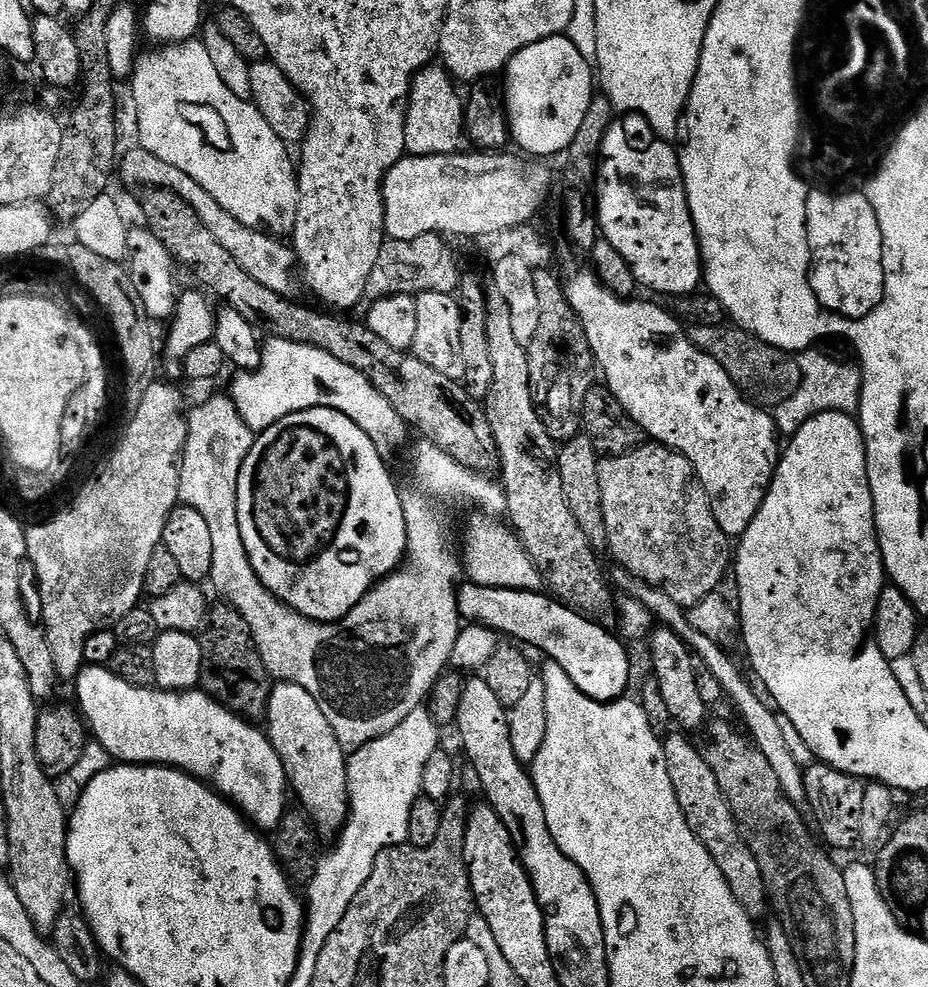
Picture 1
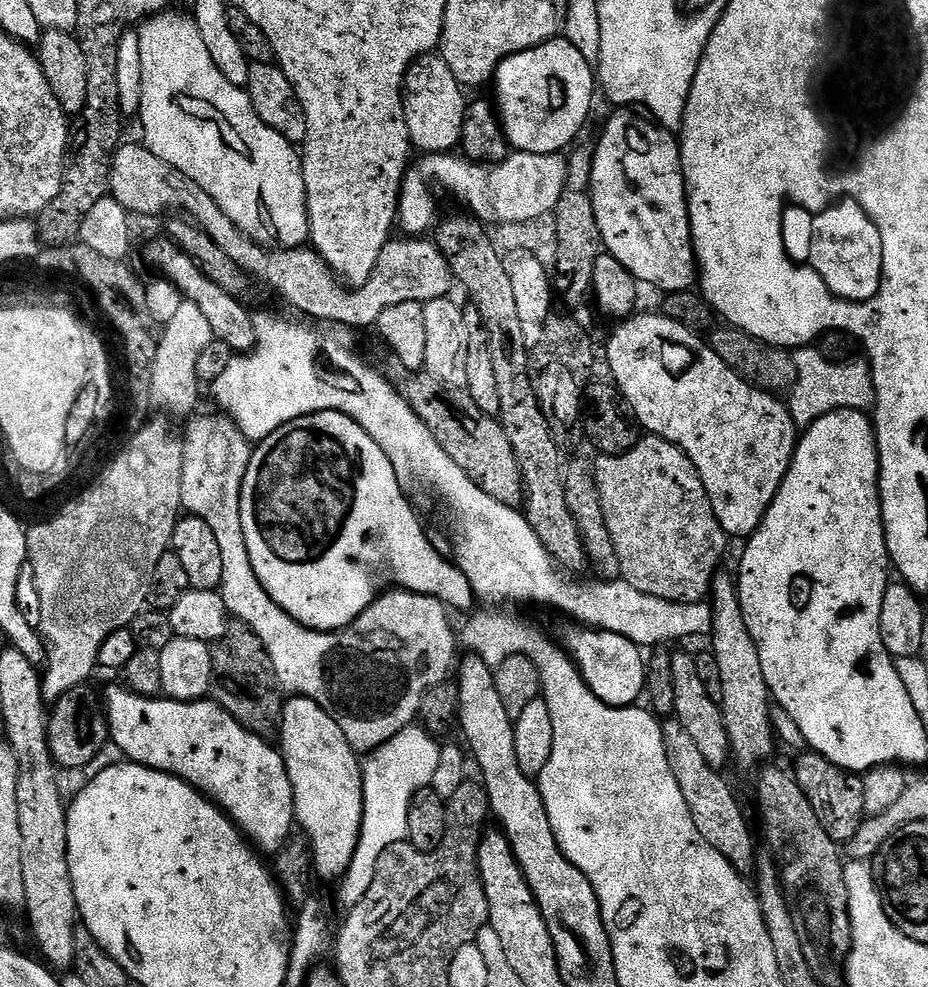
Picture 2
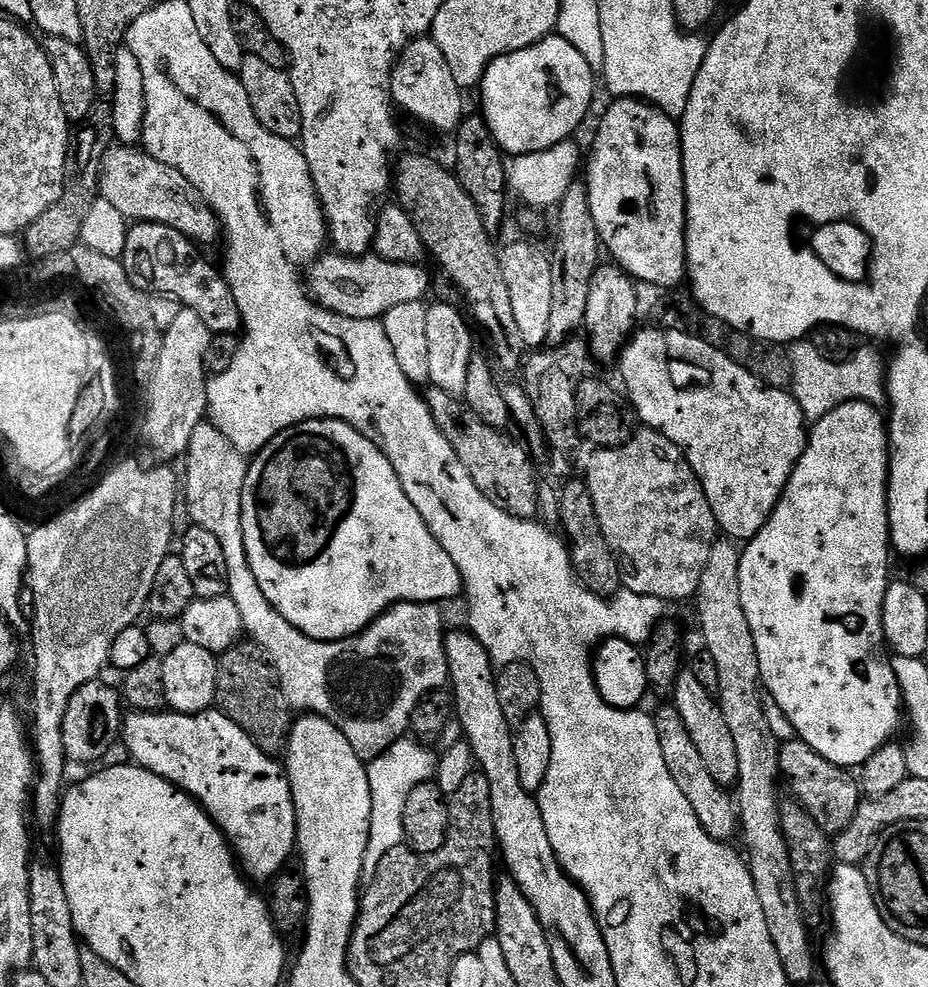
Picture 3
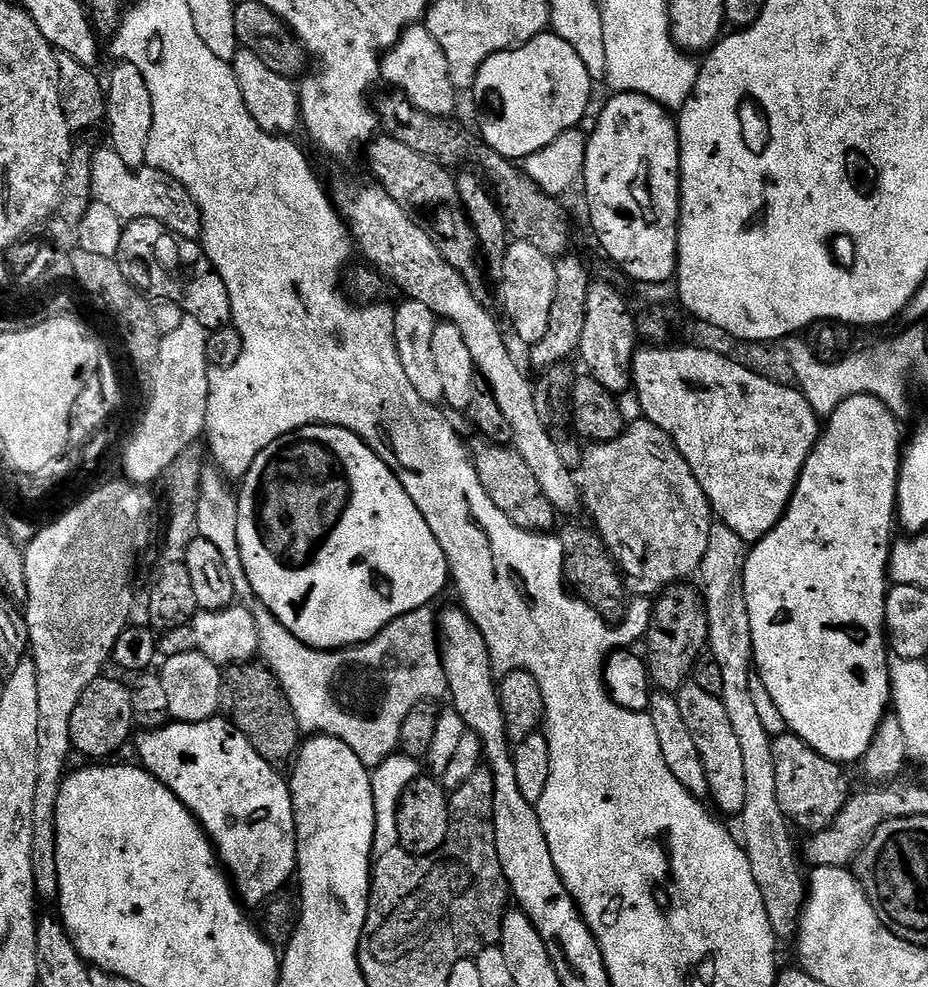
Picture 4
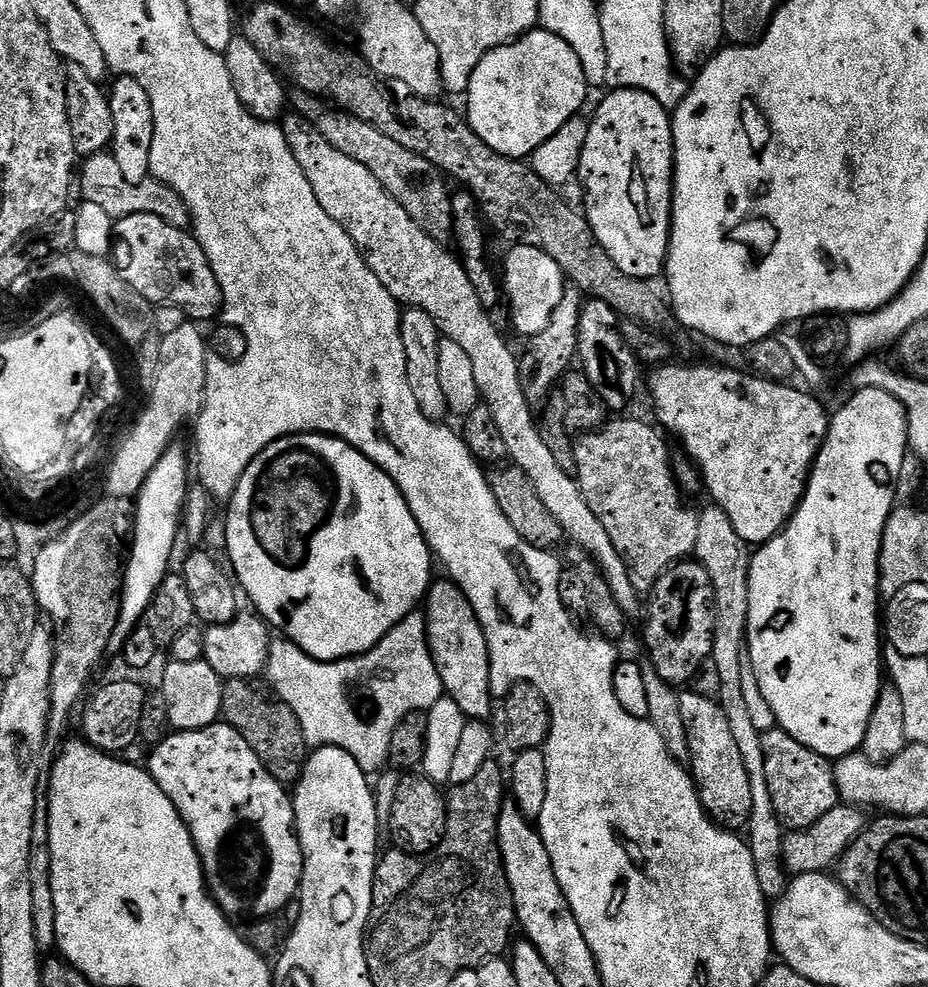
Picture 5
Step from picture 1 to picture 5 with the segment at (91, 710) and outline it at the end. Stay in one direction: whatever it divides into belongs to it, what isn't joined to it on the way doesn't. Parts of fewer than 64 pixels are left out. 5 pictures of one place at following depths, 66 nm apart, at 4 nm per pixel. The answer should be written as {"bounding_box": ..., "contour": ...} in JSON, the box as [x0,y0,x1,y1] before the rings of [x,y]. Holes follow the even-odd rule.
{"bounding_box":[146,722,304,918],"contour":[[[217,722],[208,728],[199,728],[193,732],[173,731],[161,744],[155,745],[149,752],[152,753],[148,756],[146,771],[152,775],[154,782],[158,782],[162,794],[166,794],[166,798],[170,798],[170,802],[174,802],[182,822],[186,822],[204,867],[204,882],[208,885],[212,899],[224,911],[225,916],[229,918],[237,918],[236,916],[272,918],[280,914],[276,912],[282,911],[291,900],[293,903],[297,899],[300,890],[300,879],[304,869],[304,855],[300,849],[300,839],[296,836],[296,815],[292,809],[292,798],[289,789],[285,785],[279,784],[269,774],[268,768],[260,761],[258,754],[254,754],[254,750],[250,750],[250,742],[246,742],[246,738],[242,738],[242,734],[238,734],[238,730],[231,728],[227,722]]]}

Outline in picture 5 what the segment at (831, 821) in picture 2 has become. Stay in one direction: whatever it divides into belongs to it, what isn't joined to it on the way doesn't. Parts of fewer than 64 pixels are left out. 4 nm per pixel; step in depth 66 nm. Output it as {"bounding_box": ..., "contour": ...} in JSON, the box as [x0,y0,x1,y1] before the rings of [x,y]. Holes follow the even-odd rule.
{"bounding_box":[760,726,841,830],"contour":[[[777,726],[763,733],[760,737],[764,751],[764,765],[766,766],[766,786],[770,786],[770,802],[774,802],[774,810],[778,814],[780,823],[788,830],[799,830],[814,826],[822,814],[830,814],[836,804],[841,803],[836,785],[836,770],[833,761],[826,756],[820,756],[814,750],[802,746],[793,736]]]}

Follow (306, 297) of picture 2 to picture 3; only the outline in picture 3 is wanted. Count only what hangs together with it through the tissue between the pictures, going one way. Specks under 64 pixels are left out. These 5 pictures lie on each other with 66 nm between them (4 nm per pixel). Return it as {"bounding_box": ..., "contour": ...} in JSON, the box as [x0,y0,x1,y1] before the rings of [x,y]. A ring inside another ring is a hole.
{"bounding_box":[99,146,428,320],"contour":[[[113,146],[106,150],[100,165],[99,195],[110,206],[122,210],[130,222],[165,224],[197,246],[212,244],[222,236],[215,212],[200,197],[200,191],[174,166],[166,166],[136,146]],[[321,255],[306,268],[306,292],[319,307],[354,320],[380,320],[394,306],[427,297],[428,272],[419,263],[390,262],[381,256]]]}

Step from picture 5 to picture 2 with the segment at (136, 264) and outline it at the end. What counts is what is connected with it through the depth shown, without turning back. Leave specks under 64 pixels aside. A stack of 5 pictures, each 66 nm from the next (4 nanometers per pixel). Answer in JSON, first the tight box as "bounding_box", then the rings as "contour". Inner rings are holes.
{"bounding_box":[144,238,256,354],"contour":[[[161,238],[161,240],[150,241],[144,256],[160,271],[157,273],[180,292],[184,300],[194,302],[194,306],[198,306],[198,310],[202,310],[206,322],[210,322],[213,340],[226,342],[226,346],[236,354],[246,354],[252,350],[256,345],[256,331],[252,325],[250,312],[240,305],[241,301],[237,297],[226,294],[218,286],[214,286],[214,282],[210,282],[210,278],[206,278],[200,267],[173,240]]]}

